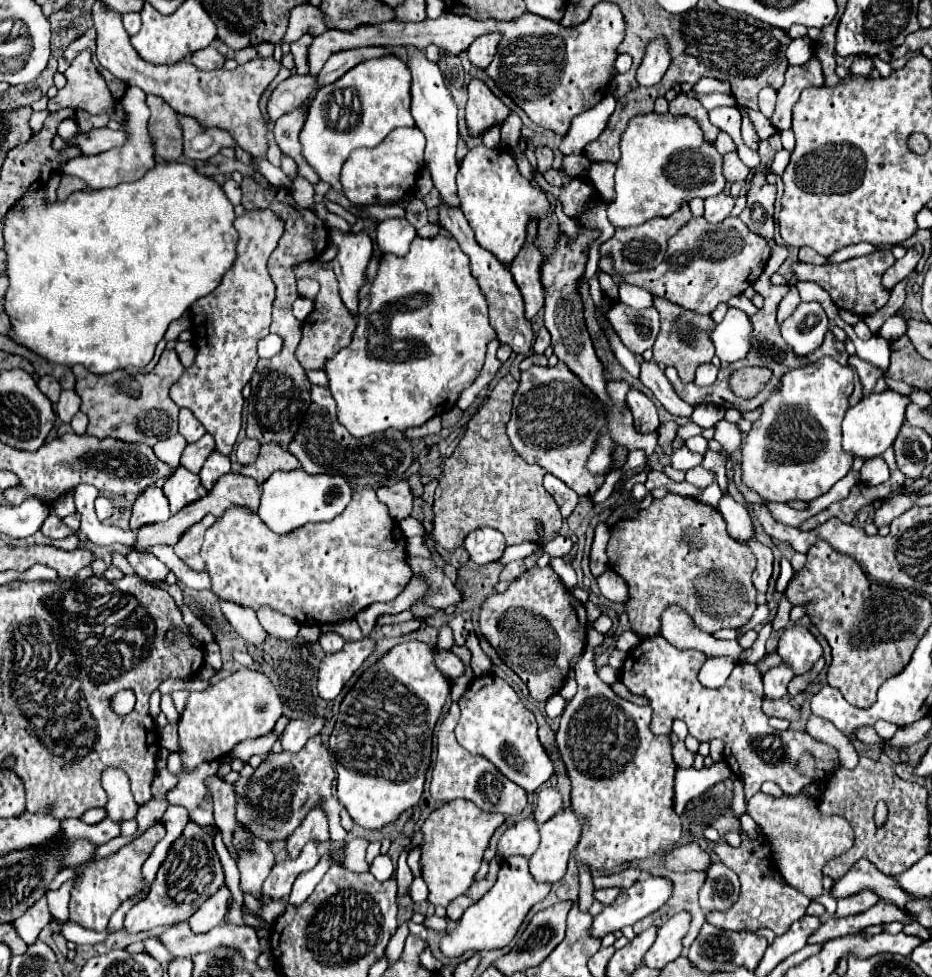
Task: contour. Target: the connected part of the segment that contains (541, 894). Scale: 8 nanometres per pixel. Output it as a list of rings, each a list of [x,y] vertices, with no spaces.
[[[518,855],[504,859],[494,887],[476,905],[468,907],[458,927],[442,939],[442,953],[446,957],[458,957],[464,951],[490,951],[508,945],[528,915],[530,907],[542,901],[550,893],[550,887],[552,883],[536,883],[536,879],[532,879],[532,873],[528,871],[528,857]]]

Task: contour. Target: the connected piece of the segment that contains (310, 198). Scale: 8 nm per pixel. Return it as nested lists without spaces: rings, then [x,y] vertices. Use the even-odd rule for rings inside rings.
[[[298,176],[294,180],[291,186],[291,195],[300,208],[312,209],[315,204],[314,194],[312,184],[302,176]]]

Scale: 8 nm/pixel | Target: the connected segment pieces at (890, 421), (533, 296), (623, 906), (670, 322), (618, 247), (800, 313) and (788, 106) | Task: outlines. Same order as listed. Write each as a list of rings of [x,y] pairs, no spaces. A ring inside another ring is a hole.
[[[886,391],[886,393],[872,393],[870,397],[862,399],[858,405],[850,407],[846,411],[846,417],[842,421],[842,445],[844,451],[852,453],[854,457],[860,459],[872,459],[880,457],[888,447],[892,447],[902,423],[904,423],[904,411],[910,399],[906,395],[900,395],[896,391]]]
[[[530,241],[524,243],[522,251],[510,263],[510,271],[514,275],[516,285],[522,291],[524,303],[526,303],[528,319],[532,319],[544,307],[544,285],[540,281],[542,263],[544,263],[542,253],[536,251],[536,247]]]
[[[646,877],[636,881],[632,887],[622,889],[616,901],[594,917],[592,935],[604,937],[614,933],[626,925],[634,925],[646,915],[658,911],[664,903],[668,903],[668,895],[672,895],[672,883],[664,877]]]
[[[654,297],[654,307],[658,309],[660,323],[662,323],[658,339],[652,347],[654,361],[676,367],[680,379],[684,379],[684,383],[692,383],[696,367],[702,363],[710,363],[714,357],[716,349],[712,347],[710,335],[712,335],[712,327],[716,327],[716,323],[714,323],[714,319],[710,319],[710,315],[686,311],[684,307],[676,305],[664,297]]]
[[[682,203],[682,207],[672,213],[670,217],[656,217],[656,219],[650,219],[646,221],[644,225],[638,225],[638,227],[618,227],[614,237],[604,241],[600,245],[600,253],[602,257],[608,255],[612,259],[612,265],[618,273],[622,275],[628,275],[628,273],[636,273],[636,271],[642,271],[642,269],[652,269],[656,267],[662,259],[664,259],[664,251],[666,251],[666,243],[668,239],[684,225],[690,221],[690,207],[688,203]]]
[[[800,303],[796,313],[780,327],[784,341],[800,357],[814,353],[828,331],[828,317],[820,303]]]
[[[816,55],[806,65],[794,65],[786,71],[786,81],[778,91],[776,111],[772,115],[772,125],[776,129],[790,129],[792,127],[792,107],[800,97],[800,91],[806,87],[822,87],[824,73],[820,63],[816,63]]]

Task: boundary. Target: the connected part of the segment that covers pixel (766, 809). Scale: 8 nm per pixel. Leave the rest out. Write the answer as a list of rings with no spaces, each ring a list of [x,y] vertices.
[[[802,791],[794,795],[772,797],[766,793],[756,793],[748,801],[748,813],[762,827],[764,835],[770,839],[772,857],[782,873],[784,881],[804,893],[808,899],[822,895],[822,869],[828,861],[840,857],[854,843],[852,825],[840,815],[824,815],[818,809],[820,799],[808,797]]]

